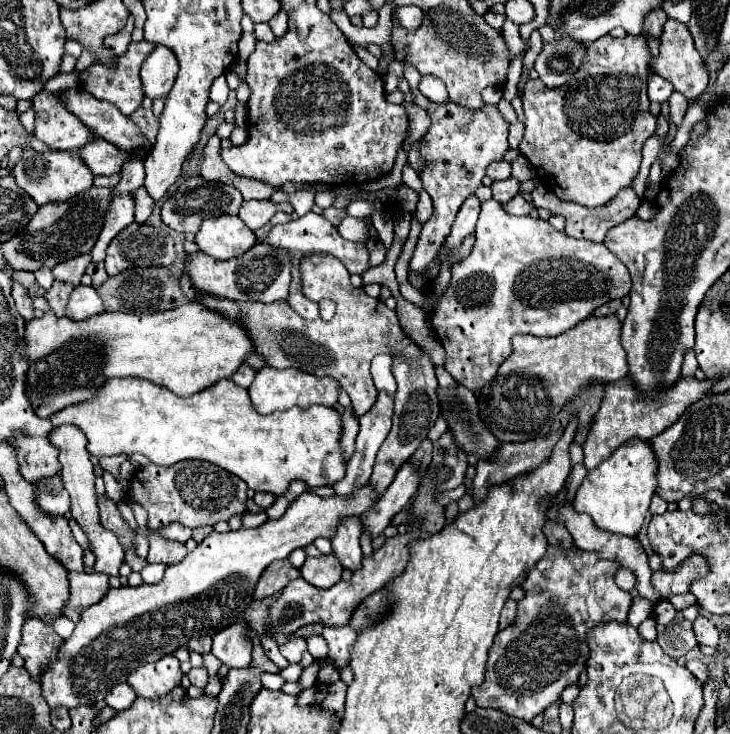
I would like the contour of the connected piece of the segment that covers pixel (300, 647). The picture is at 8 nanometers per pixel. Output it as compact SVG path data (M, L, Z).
M290 636L288 642L280 646L280 652L290 664L296 664L302 660L302 654L306 652L306 640L298 638L298 636Z

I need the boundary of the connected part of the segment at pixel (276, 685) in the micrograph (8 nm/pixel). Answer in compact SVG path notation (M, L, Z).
M264 672L262 674L262 684L264 684L264 688L268 688L268 690L280 690L282 686L284 686L284 678L280 676L280 674L268 674L268 672Z

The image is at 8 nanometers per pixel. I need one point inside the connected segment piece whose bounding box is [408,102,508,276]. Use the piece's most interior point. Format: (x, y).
(459, 145)

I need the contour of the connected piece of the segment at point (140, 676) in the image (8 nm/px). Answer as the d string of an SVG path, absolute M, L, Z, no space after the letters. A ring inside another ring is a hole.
M164 656L158 662L144 664L128 674L128 684L138 696L144 698L160 698L168 694L172 688L180 686L180 662L176 656Z

